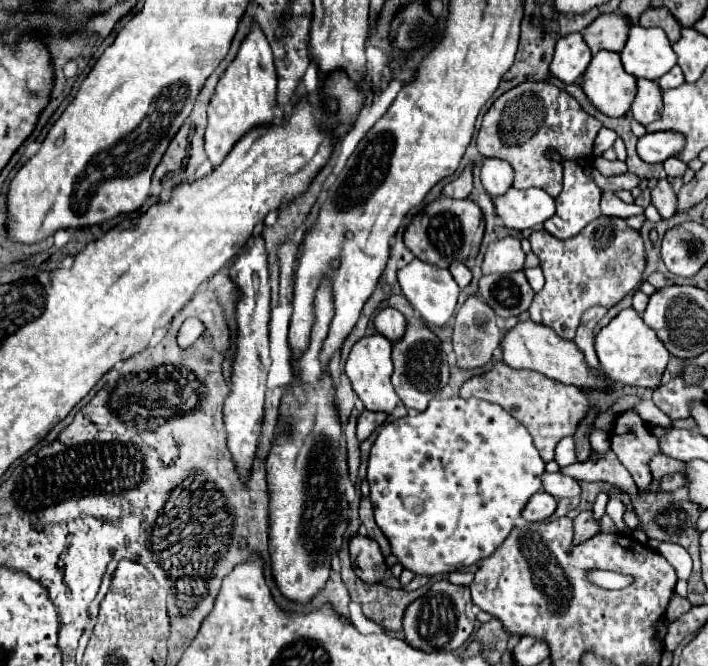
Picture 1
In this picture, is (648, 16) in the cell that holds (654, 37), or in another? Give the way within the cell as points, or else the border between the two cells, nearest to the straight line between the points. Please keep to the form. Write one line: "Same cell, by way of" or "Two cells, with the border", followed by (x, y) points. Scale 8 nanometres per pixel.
Two cells, with the border (638, 24), (645, 28), (660, 27), (660, 29), (664, 29), (664, 31), (667, 33), (668, 39), (673, 44)

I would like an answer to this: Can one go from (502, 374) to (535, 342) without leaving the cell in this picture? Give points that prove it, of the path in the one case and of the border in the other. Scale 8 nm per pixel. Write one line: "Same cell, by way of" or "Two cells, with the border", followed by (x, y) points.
Two cells, with the border (503, 362), (514, 369), (537, 371), (554, 381), (581, 388)

